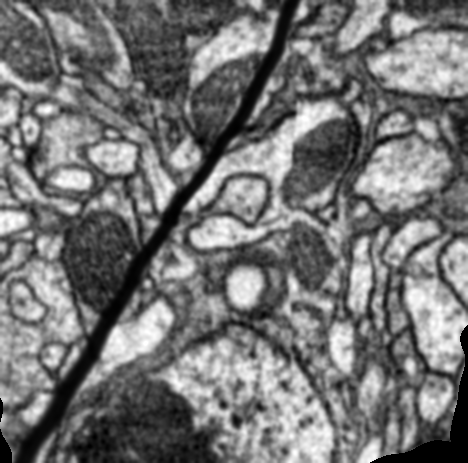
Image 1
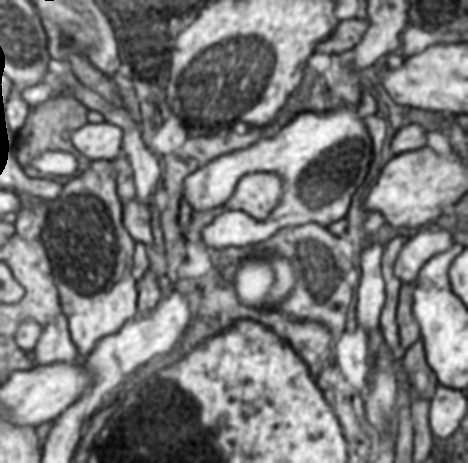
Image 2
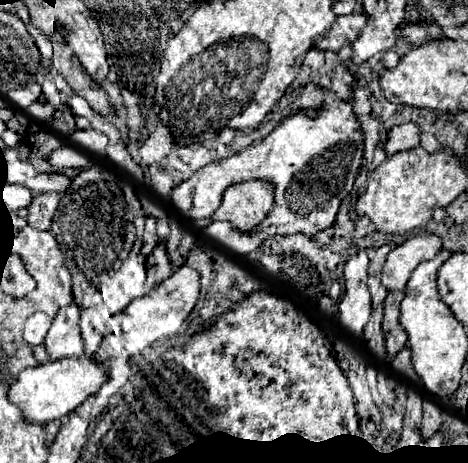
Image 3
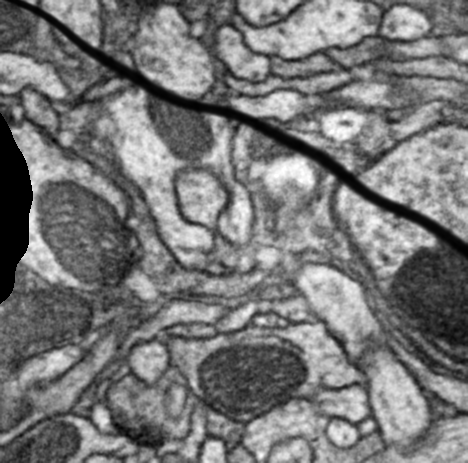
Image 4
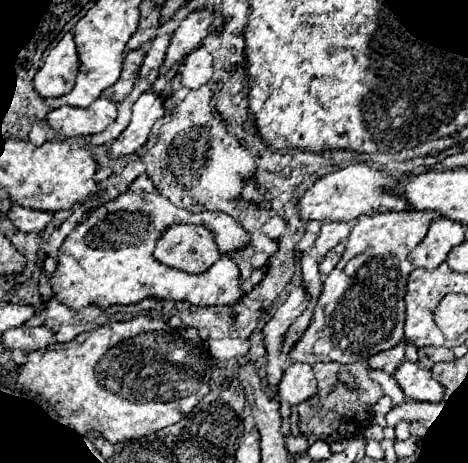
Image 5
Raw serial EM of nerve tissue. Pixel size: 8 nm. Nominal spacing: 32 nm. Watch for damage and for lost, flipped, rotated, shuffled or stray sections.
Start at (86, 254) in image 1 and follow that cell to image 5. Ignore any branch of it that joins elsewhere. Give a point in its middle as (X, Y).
(360, 311)

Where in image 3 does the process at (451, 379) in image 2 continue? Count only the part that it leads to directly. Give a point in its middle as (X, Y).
(440, 342)

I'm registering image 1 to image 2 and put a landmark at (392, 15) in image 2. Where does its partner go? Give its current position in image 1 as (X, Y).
(377, 0)

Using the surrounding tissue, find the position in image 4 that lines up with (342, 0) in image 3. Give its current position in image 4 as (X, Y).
(10, 115)

